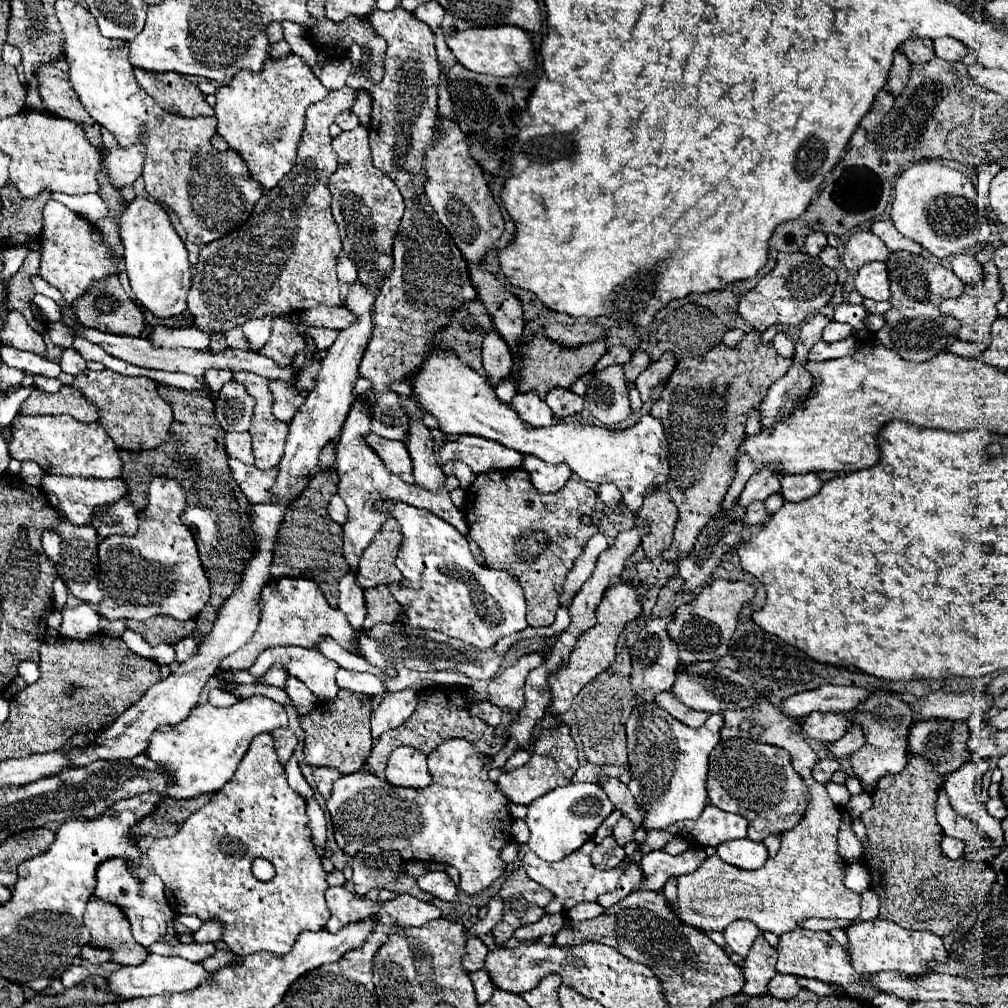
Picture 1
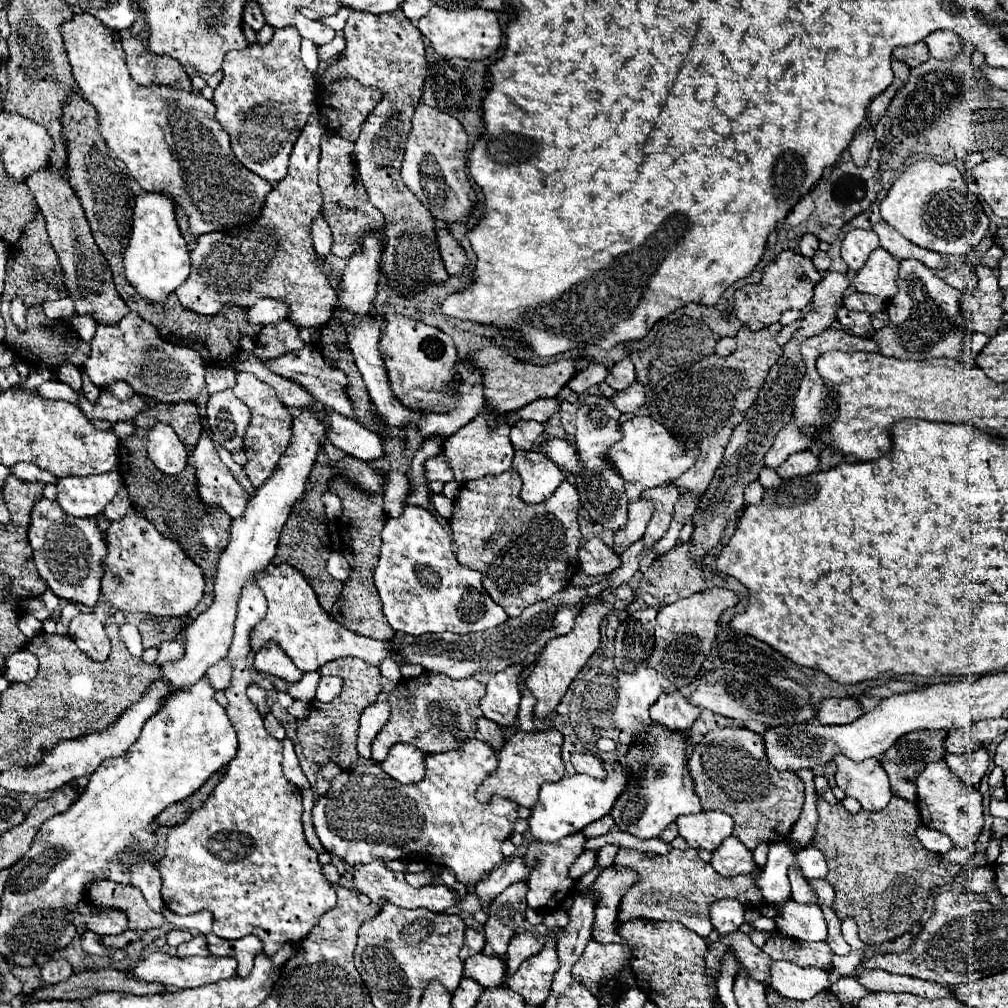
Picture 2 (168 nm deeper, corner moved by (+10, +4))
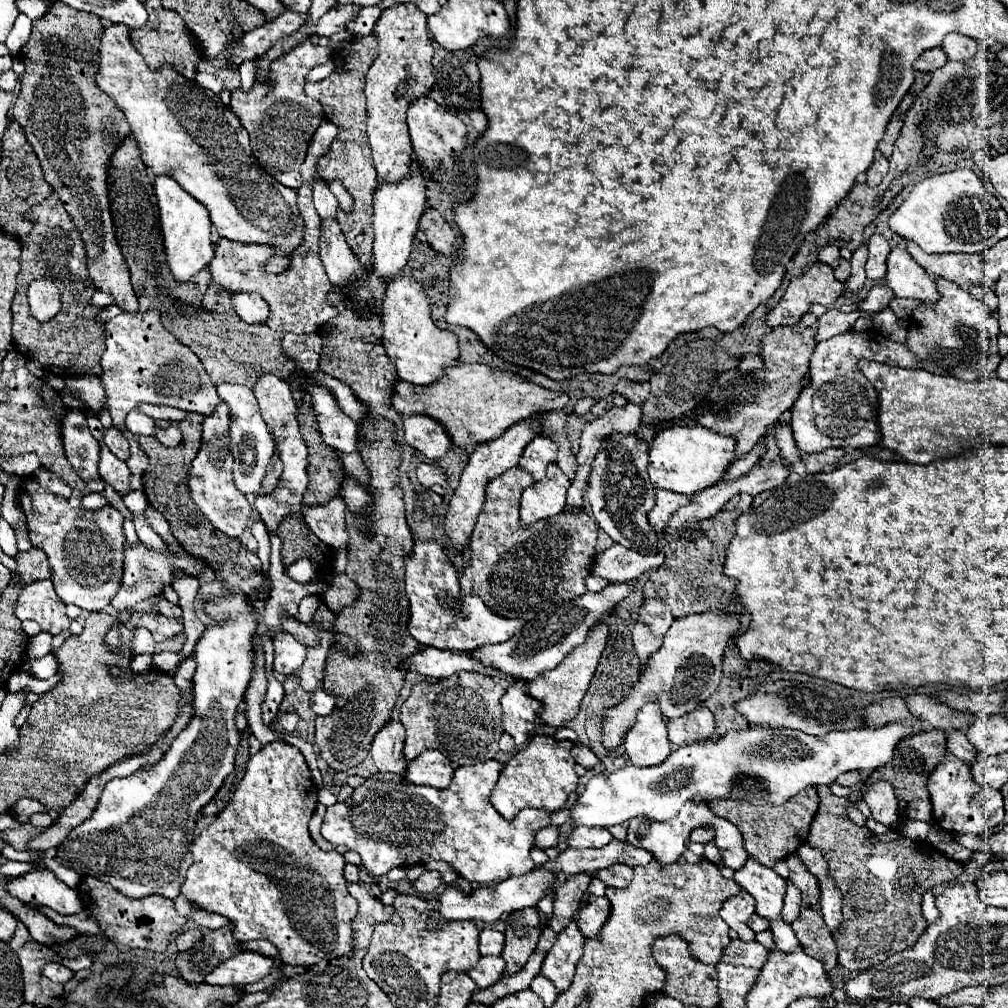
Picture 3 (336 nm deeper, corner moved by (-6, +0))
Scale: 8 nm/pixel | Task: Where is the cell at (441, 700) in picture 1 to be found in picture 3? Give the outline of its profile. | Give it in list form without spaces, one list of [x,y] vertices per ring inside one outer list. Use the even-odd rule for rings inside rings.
[[[460,671],[436,683],[416,683],[400,713],[400,723],[406,729],[404,757],[412,761],[422,751],[436,749],[456,765],[476,765],[494,759],[500,751],[498,739],[504,733],[500,709],[502,695],[504,687],[482,673]]]

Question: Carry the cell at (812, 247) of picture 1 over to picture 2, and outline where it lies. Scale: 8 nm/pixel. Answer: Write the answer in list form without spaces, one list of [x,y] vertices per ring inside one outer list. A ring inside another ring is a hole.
[[[804,235],[802,237],[802,241],[800,241],[800,253],[802,255],[806,255],[806,257],[812,257],[814,253],[816,253],[816,249],[818,249],[818,239],[814,237],[814,235]]]

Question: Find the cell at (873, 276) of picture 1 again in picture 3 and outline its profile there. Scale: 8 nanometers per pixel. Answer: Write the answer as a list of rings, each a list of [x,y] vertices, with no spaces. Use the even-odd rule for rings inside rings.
[[[902,245],[894,247],[888,257],[886,285],[896,293],[896,297],[920,299],[926,303],[936,303],[940,293],[936,291],[934,277],[928,275]]]

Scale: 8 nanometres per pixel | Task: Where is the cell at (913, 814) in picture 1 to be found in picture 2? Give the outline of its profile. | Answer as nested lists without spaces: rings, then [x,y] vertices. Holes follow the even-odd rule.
[[[892,797],[890,805],[876,813],[848,813],[844,805],[830,805],[818,799],[818,829],[812,845],[820,849],[828,863],[826,881],[836,889],[834,911],[840,919],[852,915],[858,923],[862,943],[888,941],[922,921],[926,899],[936,887],[954,881],[964,873],[962,865],[946,861],[942,855],[922,847],[916,829],[922,825],[914,801]]]

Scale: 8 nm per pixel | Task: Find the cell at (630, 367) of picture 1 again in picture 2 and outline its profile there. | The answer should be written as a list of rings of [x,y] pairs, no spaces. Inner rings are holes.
[[[626,357],[626,359],[618,361],[618,363],[610,369],[610,373],[608,373],[608,377],[606,377],[606,383],[608,383],[612,389],[622,391],[622,389],[626,389],[634,379],[636,379],[636,375],[634,375],[632,359]]]

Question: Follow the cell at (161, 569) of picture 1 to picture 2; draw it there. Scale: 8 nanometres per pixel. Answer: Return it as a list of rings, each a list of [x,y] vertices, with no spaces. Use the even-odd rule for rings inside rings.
[[[132,507],[124,519],[110,523],[104,531],[104,541],[108,553],[102,563],[102,595],[112,607],[156,617],[182,617],[200,603],[204,595],[202,569],[178,543],[158,533],[138,509]]]

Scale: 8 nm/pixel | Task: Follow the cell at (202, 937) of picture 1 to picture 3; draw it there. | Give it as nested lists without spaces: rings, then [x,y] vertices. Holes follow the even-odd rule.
[[[194,929],[194,931],[182,931],[178,937],[176,937],[176,945],[178,945],[178,951],[186,951],[190,949],[194,943],[198,943],[202,939],[202,933],[200,929]]]

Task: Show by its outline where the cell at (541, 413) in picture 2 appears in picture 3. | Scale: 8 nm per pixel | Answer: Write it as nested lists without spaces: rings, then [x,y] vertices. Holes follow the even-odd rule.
[[[532,415],[526,421],[520,421],[516,425],[512,425],[510,429],[504,431],[502,437],[482,443],[474,453],[472,459],[468,461],[462,477],[460,477],[460,485],[454,491],[452,499],[450,499],[450,507],[446,513],[446,521],[444,521],[444,533],[450,539],[450,545],[456,553],[464,553],[468,549],[468,541],[470,541],[470,533],[476,525],[476,515],[480,513],[480,507],[484,505],[484,489],[488,485],[488,481],[492,481],[492,477],[500,477],[500,473],[516,467],[524,447],[528,445],[528,441],[532,441],[538,433],[542,431],[542,425],[538,423],[538,415]]]

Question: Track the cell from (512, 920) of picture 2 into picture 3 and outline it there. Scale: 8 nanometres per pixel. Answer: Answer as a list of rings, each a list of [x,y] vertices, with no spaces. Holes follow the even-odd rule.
[[[520,909],[508,915],[504,931],[506,943],[502,949],[502,957],[506,961],[504,975],[514,975],[524,967],[538,945],[540,929],[540,915],[536,909]]]

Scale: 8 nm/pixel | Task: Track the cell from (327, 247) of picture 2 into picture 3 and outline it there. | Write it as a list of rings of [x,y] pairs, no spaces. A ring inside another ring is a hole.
[[[316,177],[314,183],[314,207],[318,211],[318,215],[322,219],[332,219],[336,217],[336,209],[338,209],[338,201],[334,197],[334,193],[328,189],[326,181],[322,181],[320,177]]]

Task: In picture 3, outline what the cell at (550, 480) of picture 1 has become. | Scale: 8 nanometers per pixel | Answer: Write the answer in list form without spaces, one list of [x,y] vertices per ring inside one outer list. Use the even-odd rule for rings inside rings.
[[[548,469],[546,477],[540,483],[530,485],[522,493],[520,501],[520,521],[526,527],[540,519],[554,517],[566,507],[566,491],[570,487],[570,479],[560,469]]]

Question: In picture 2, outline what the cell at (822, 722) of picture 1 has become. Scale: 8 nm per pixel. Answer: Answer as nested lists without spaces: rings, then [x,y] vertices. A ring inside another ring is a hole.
[[[824,699],[816,711],[816,719],[822,725],[846,725],[862,715],[860,703],[854,699]]]

